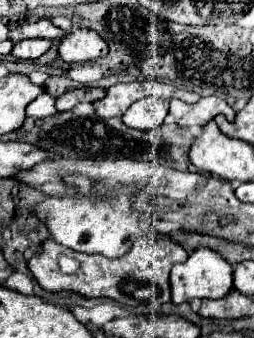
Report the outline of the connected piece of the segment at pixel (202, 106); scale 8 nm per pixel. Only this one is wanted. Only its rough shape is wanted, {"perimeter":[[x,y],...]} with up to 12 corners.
{"perimeter":[[217,96],[197,104],[171,102],[179,126],[205,126],[217,114],[229,122],[235,110]]}

